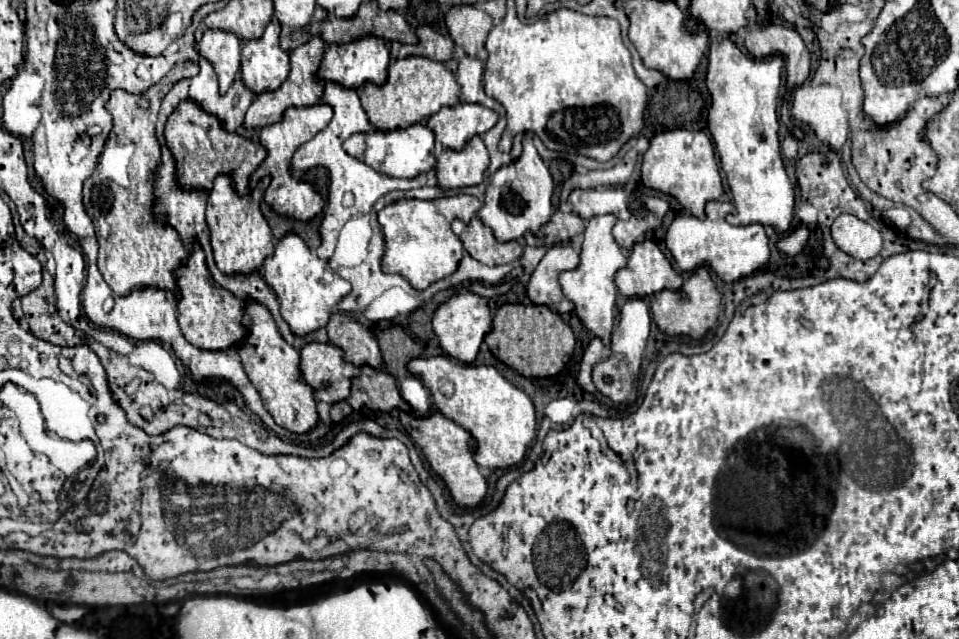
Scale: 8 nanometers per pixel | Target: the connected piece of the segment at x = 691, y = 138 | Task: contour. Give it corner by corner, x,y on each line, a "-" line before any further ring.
673,129
663,131
651,139
643,155
641,179
647,187
673,195
697,219
705,219
705,203
719,199
723,193
719,164
709,135
701,130

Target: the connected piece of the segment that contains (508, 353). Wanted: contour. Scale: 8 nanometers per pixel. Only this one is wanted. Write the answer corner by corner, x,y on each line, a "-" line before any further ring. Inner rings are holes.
509,303
499,307
493,319
493,329
485,337
491,353
517,371
523,377
553,377
557,375
567,359
573,355
575,337
567,323
557,313
543,305
521,305

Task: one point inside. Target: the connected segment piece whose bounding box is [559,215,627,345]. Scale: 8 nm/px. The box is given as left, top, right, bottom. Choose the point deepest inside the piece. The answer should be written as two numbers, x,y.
590,287

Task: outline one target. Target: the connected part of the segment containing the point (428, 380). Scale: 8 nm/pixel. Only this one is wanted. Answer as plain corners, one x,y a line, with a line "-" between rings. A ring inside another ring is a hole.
437,355
411,359
407,369
431,391
435,407
471,433
471,453
481,467
507,469
525,457
527,445
533,441
537,431
535,407
531,399
507,379
503,379
495,367
461,363
453,357
-
443,383
453,385
451,395
443,393

